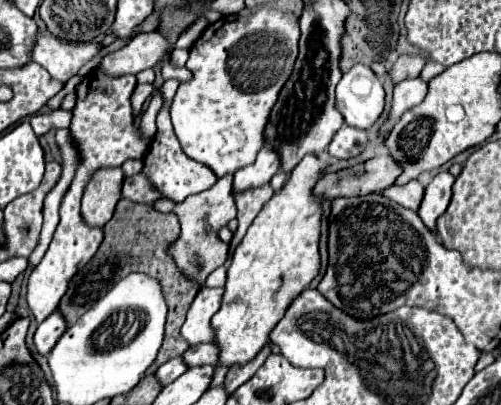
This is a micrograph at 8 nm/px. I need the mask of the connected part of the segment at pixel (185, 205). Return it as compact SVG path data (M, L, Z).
M232 173L220 177L214 187L198 193L198 195L190 195L186 197L182 203L174 203L168 199L158 199L154 203L156 211L172 211L180 225L182 225L182 233L178 237L178 241L168 249L170 255L174 257L176 265L192 279L196 279L200 283L200 287L204 287L204 281L208 277L210 271L214 271L216 267L224 265L226 257L228 257L228 245L222 243L216 235L220 227L226 227L230 219L236 217L236 203L232 197Z

